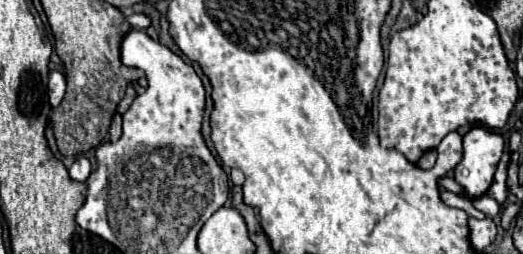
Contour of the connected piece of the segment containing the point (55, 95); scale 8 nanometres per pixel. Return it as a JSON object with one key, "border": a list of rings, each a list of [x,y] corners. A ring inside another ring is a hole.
{"border":[[[51,72],[49,74],[49,102],[53,108],[57,108],[63,100],[63,94],[65,94],[65,78],[61,72]]]}

